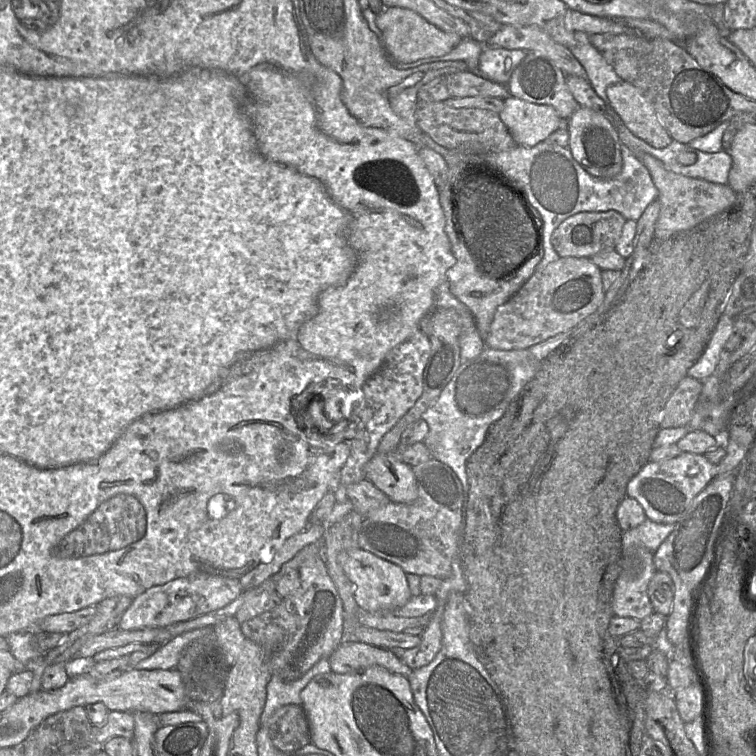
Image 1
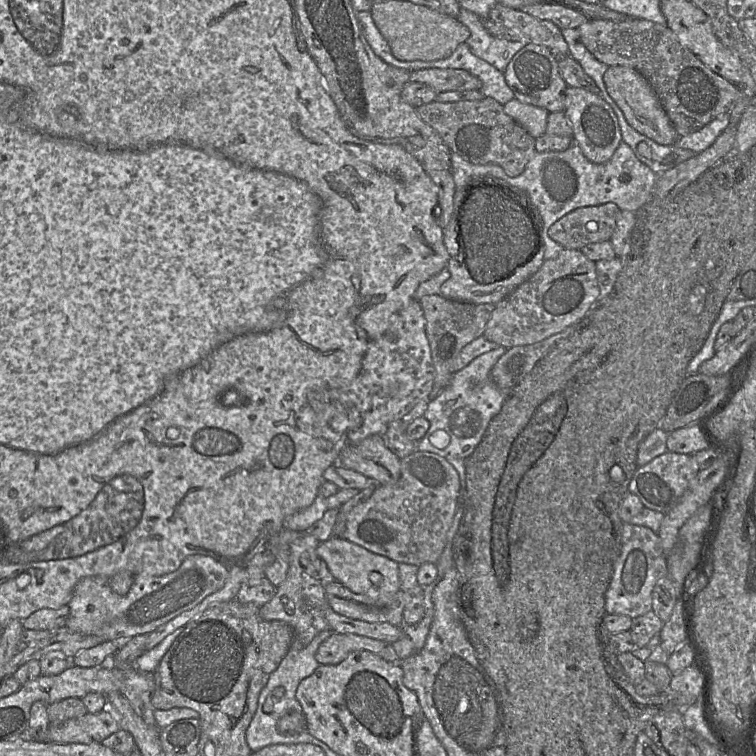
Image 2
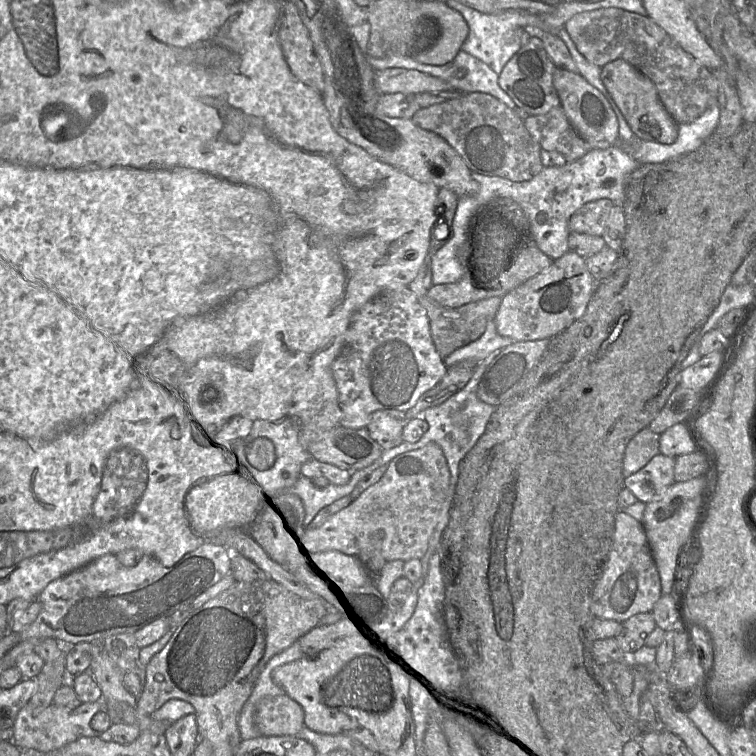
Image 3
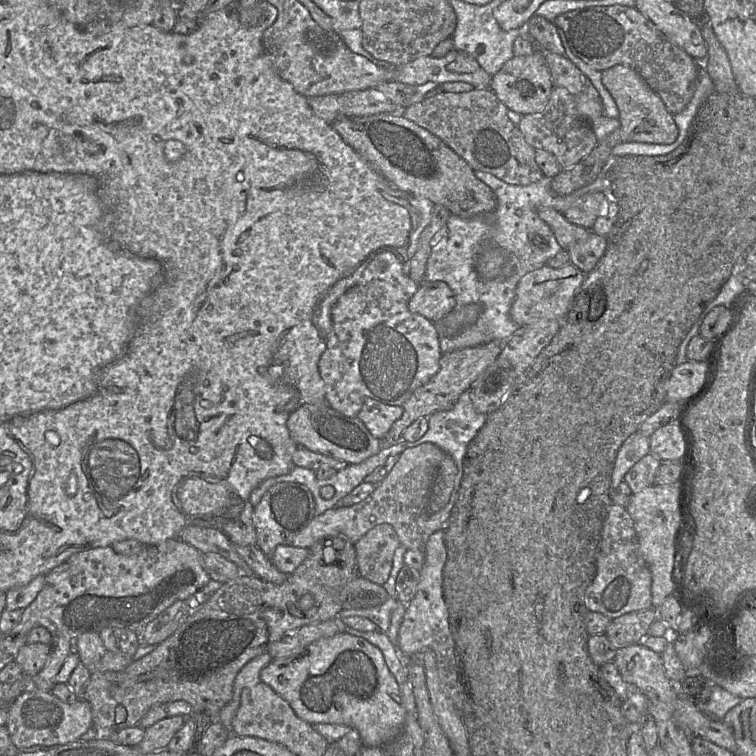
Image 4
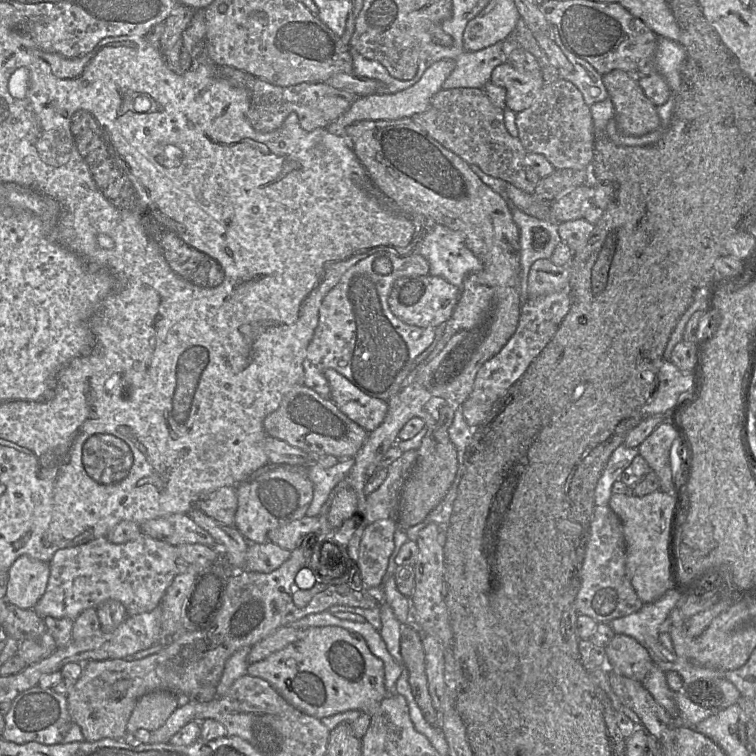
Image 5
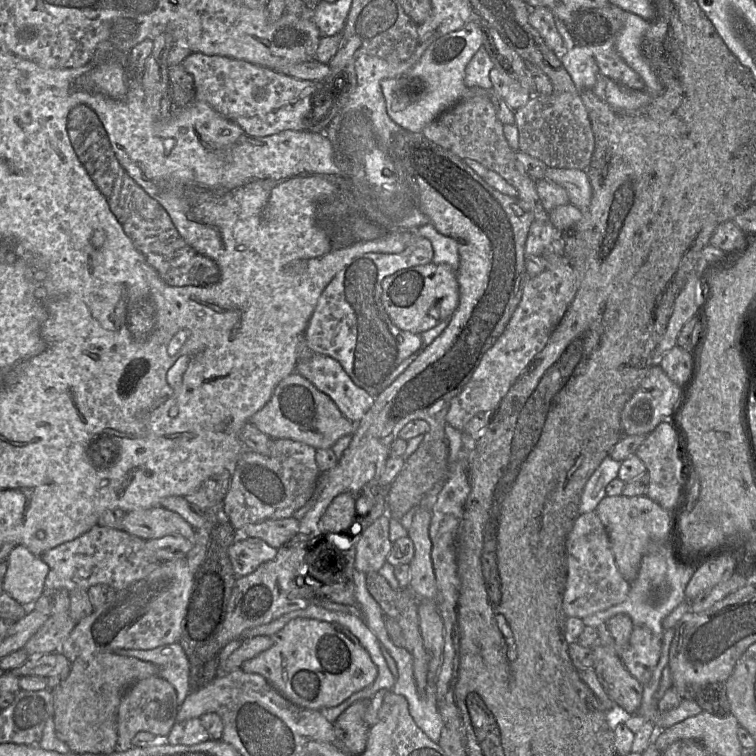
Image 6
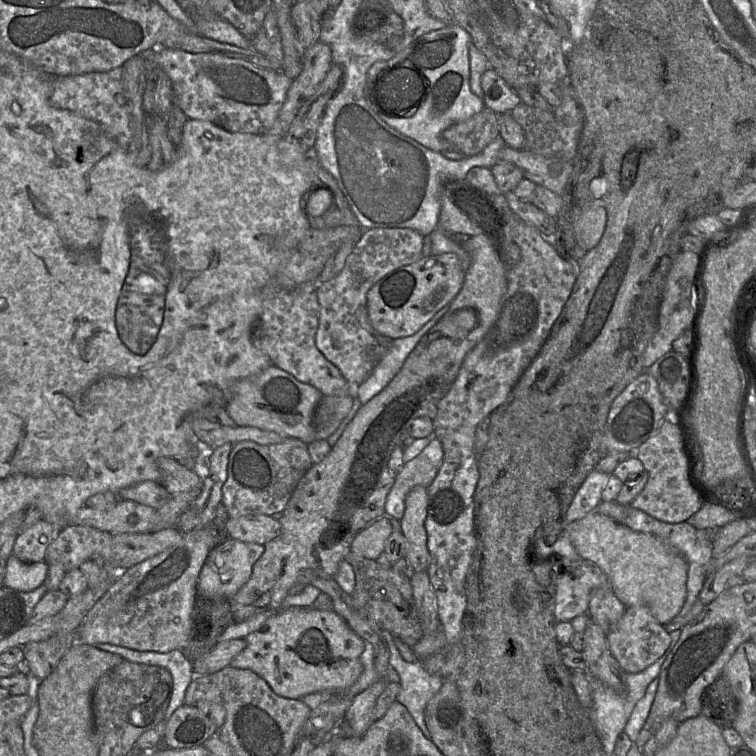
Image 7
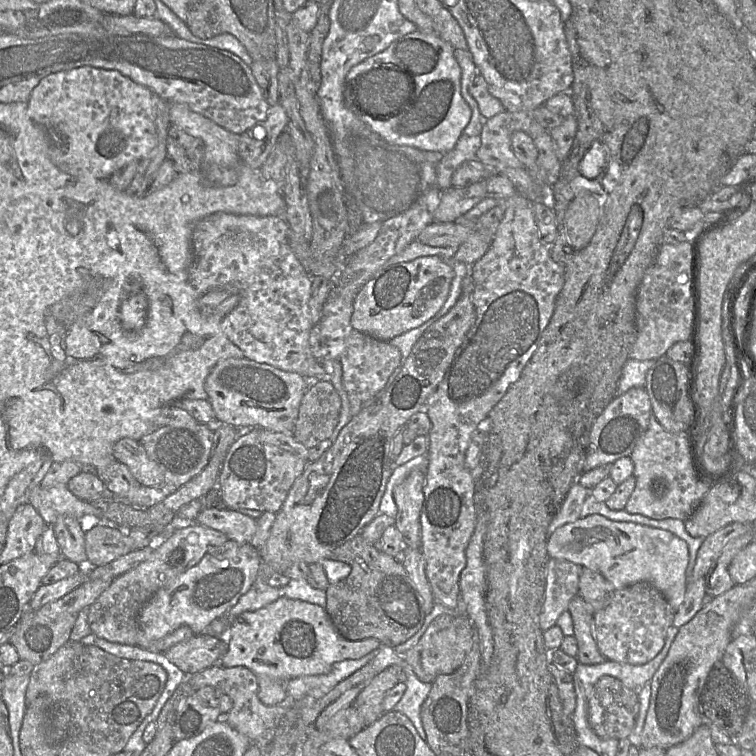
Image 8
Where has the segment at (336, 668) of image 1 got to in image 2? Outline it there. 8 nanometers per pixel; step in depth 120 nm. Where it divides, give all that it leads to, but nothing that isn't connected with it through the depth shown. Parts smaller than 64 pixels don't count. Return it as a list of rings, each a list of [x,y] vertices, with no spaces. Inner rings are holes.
[[[333,632],[323,641],[317,652],[316,660],[320,665],[336,665],[344,661],[354,651],[369,651],[390,663],[400,663],[392,644],[355,634]]]

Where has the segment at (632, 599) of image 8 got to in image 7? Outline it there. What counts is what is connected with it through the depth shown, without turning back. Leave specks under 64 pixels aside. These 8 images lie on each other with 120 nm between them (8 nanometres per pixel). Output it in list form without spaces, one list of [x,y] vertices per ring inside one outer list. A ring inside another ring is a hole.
[[[647,606],[627,607],[617,625],[607,633],[611,653],[627,673],[638,673],[655,663],[668,648],[671,637]]]

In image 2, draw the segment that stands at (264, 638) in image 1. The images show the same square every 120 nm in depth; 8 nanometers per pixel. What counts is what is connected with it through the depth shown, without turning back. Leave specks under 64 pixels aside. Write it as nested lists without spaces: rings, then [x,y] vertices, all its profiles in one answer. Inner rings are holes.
[[[305,535],[290,544],[286,578],[276,587],[274,597],[259,609],[259,615],[263,620],[282,621],[292,628],[294,636],[291,649],[300,650],[319,633],[330,630],[325,618],[326,610],[330,607],[326,597],[326,588],[335,578],[316,552],[319,543],[320,541],[314,536]]]

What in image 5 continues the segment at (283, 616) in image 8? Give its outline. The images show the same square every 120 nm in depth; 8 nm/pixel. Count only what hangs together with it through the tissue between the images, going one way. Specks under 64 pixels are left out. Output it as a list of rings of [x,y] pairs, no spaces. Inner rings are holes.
[[[337,626],[304,629],[297,641],[263,660],[250,663],[247,674],[266,680],[293,707],[318,719],[349,710],[359,710],[373,717],[389,694],[384,683],[383,662],[370,651],[362,636]]]

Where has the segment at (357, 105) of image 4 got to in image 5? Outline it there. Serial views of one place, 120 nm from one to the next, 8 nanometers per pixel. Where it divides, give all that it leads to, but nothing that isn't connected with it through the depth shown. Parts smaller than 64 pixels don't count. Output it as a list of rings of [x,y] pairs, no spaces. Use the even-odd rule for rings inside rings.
[[[231,66],[217,67],[218,75],[234,86],[246,89],[250,95],[247,119],[252,127],[263,133],[278,129],[291,113],[296,113],[300,126],[306,131],[327,127],[345,113],[360,97],[326,83],[301,83],[293,86],[276,86]]]

